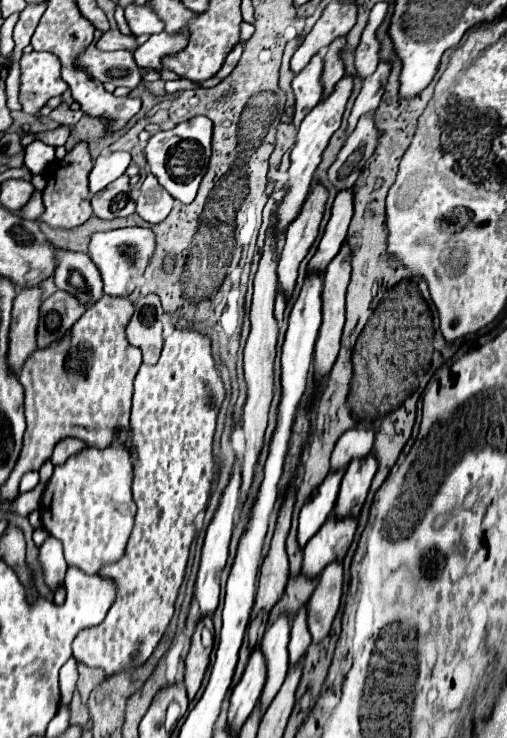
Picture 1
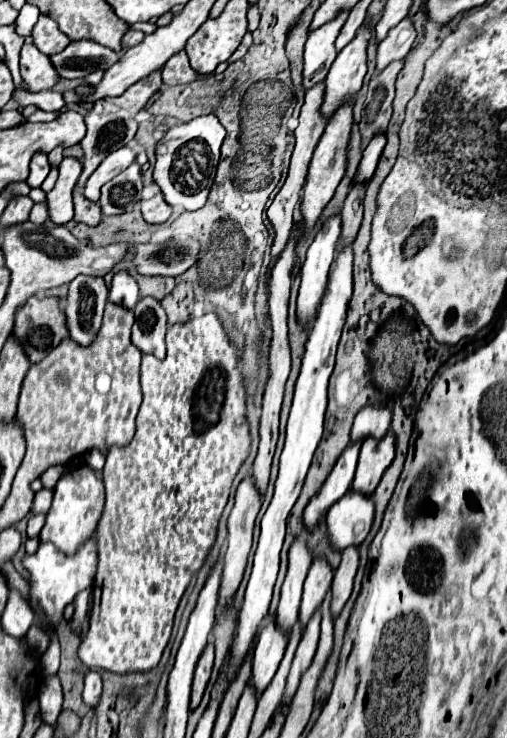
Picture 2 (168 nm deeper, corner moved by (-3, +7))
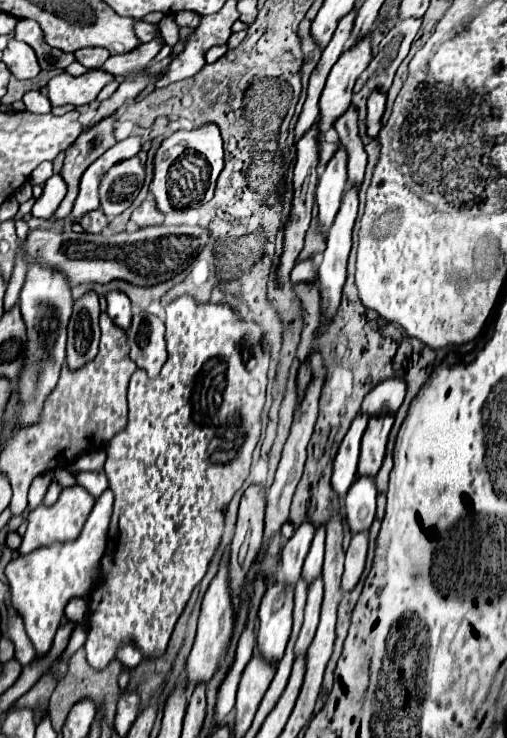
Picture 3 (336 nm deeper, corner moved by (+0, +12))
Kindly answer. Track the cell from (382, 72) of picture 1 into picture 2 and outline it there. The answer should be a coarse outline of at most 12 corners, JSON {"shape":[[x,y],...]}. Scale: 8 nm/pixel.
{"shape":[[402,19],[378,45],[376,73],[408,55],[416,39],[410,19]]}

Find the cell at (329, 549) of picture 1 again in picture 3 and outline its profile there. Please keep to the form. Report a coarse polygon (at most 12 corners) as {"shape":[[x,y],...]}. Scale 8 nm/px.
{"shape":[[357,478],[345,498],[351,532],[369,530],[375,518],[373,478]]}

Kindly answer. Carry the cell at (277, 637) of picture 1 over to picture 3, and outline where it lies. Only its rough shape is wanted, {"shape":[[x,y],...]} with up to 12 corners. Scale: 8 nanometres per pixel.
{"shape":[[303,522],[283,546],[281,572],[285,584],[301,576],[315,526]]}

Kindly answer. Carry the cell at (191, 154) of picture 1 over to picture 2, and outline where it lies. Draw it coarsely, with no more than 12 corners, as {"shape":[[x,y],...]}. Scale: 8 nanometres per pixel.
{"shape":[[216,115],[170,127],[154,181],[170,205],[206,203],[226,129]]}

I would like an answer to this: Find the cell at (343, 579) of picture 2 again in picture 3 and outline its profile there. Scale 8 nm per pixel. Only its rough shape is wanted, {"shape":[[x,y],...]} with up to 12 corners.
{"shape":[[367,532],[353,534],[347,548],[343,592],[351,592],[365,570]]}

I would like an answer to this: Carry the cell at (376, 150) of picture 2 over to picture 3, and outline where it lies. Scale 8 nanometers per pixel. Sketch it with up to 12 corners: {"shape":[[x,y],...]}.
{"shape":[[375,88],[367,100],[367,134],[381,128],[385,92]]}

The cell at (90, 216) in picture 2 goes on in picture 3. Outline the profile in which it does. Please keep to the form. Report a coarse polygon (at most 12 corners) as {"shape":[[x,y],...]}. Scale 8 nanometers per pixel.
{"shape":[[101,210],[83,216],[85,232],[97,234],[107,228],[109,220]]}

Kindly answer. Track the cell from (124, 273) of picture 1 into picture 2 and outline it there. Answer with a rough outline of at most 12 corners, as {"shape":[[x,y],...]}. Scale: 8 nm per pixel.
{"shape":[[126,269],[110,283],[108,301],[134,309],[138,283]]}

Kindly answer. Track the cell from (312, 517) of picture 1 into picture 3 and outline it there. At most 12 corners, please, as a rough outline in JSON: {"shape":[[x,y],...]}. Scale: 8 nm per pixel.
{"shape":[[355,416],[333,464],[333,490],[355,482],[361,436],[369,416]]}

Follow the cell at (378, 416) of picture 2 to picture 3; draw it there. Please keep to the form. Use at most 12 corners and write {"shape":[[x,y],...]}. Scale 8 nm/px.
{"shape":[[399,376],[377,384],[361,412],[397,412],[407,392]]}

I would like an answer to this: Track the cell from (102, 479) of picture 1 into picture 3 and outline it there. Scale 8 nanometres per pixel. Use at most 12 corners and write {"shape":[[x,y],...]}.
{"shape":[[65,488],[27,518],[19,554],[75,540],[95,500]]}

